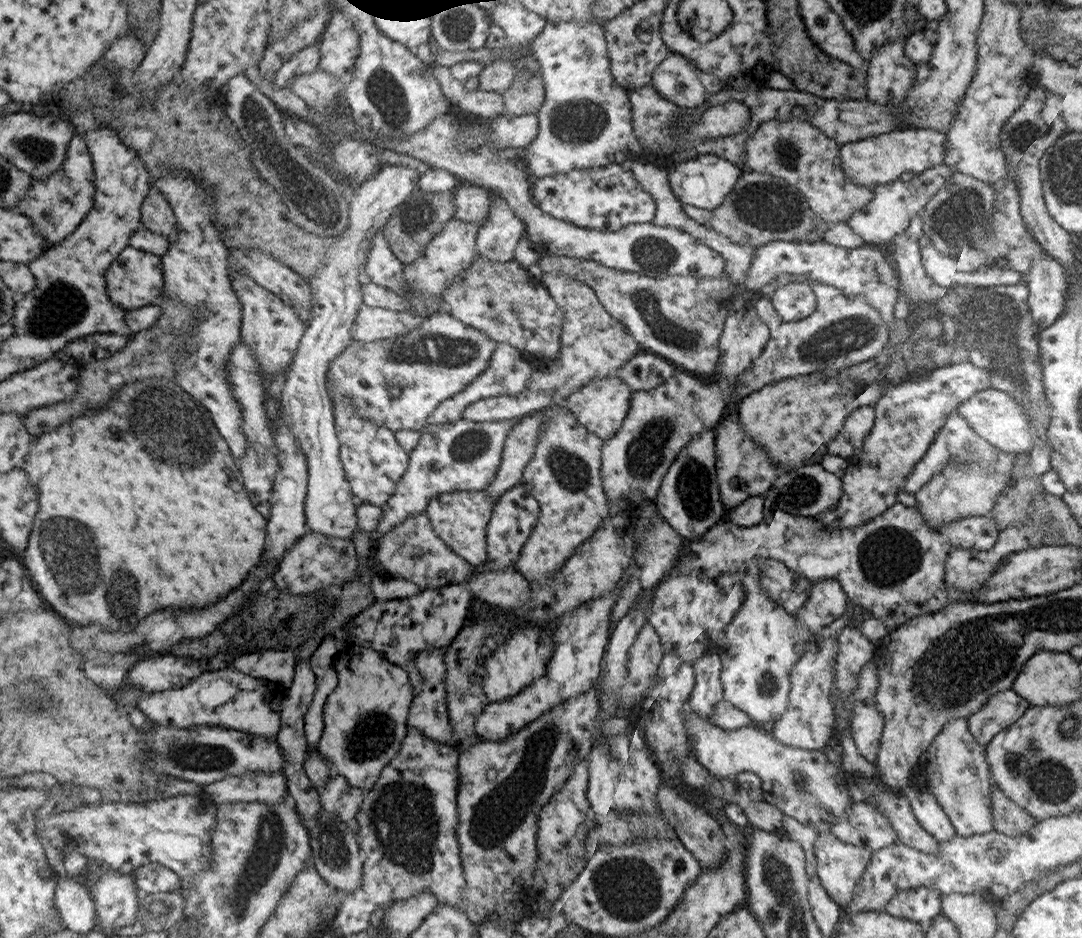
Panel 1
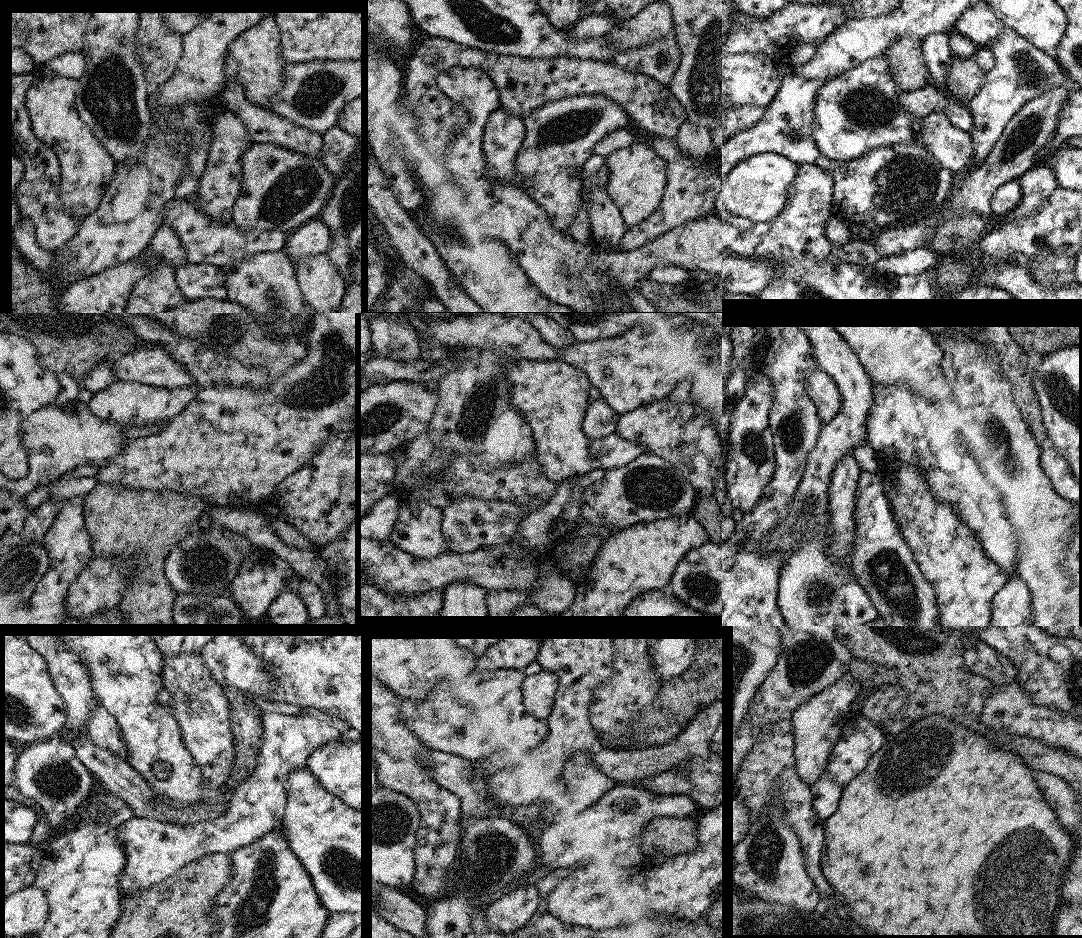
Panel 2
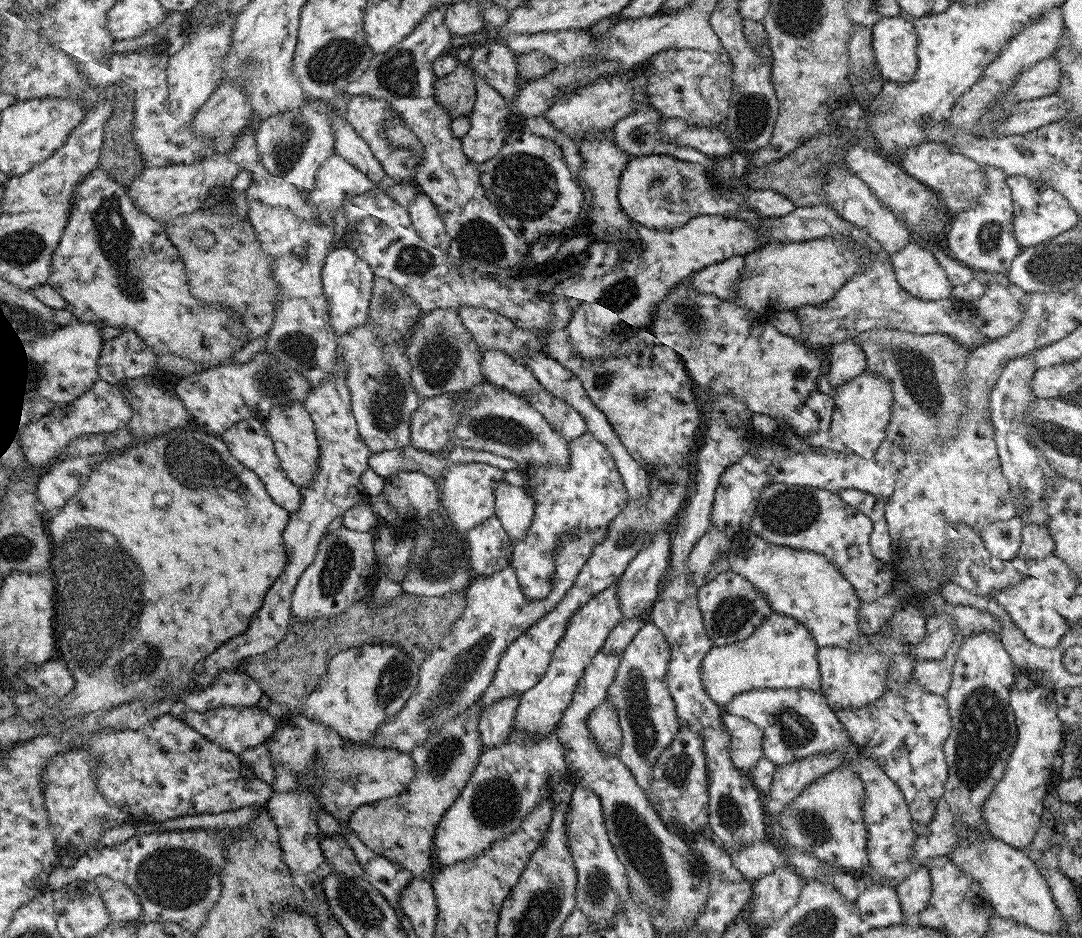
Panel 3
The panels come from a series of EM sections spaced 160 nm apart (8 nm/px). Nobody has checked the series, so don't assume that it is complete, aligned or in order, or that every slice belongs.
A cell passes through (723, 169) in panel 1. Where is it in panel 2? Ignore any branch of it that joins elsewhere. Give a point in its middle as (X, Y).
(756, 190)

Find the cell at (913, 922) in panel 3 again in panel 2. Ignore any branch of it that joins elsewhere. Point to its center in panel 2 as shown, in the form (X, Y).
(164, 243)

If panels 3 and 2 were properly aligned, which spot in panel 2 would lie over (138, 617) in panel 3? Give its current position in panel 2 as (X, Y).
(973, 924)

